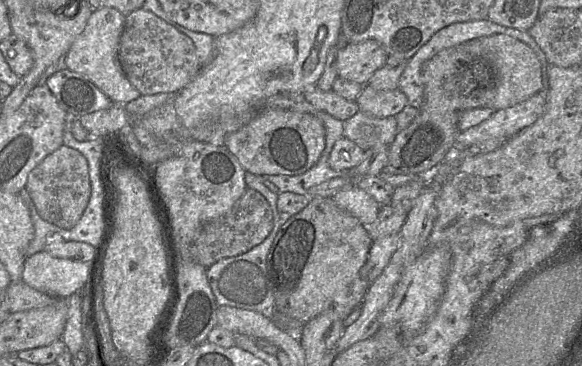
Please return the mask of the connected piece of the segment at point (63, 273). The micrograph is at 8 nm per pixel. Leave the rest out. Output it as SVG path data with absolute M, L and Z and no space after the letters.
M41 251L26 259L22 280L41 292L68 298L83 291L90 272L90 263L57 258Z

